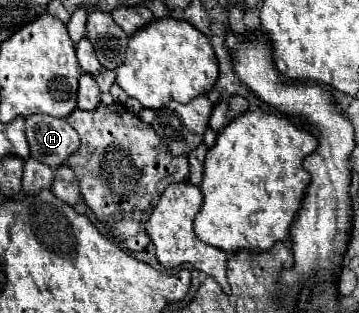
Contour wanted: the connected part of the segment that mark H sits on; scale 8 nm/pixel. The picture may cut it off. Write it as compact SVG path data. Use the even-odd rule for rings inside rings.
M31 114L25 120L25 136L31 156L51 168L65 164L67 156L79 146L79 134L69 126L69 122L47 114Z

